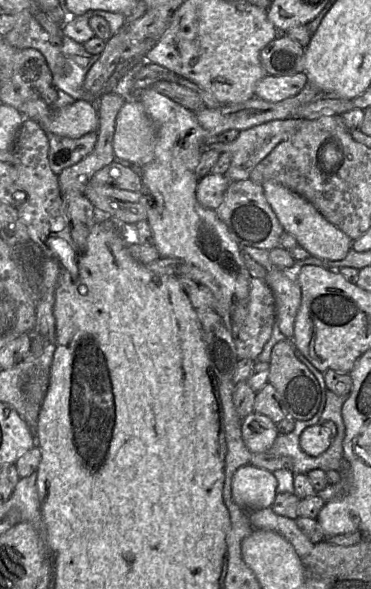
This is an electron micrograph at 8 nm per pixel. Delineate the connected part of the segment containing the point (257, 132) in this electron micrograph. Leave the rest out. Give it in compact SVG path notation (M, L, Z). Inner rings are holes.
M303 119L273 120L242 130L238 138L229 144L217 140L206 143L206 149L214 149L220 154L229 152L232 161L224 174L230 182L250 179L252 170L281 142L288 140L301 127Z

